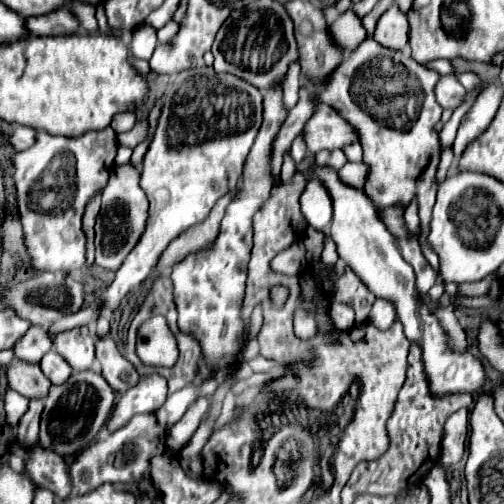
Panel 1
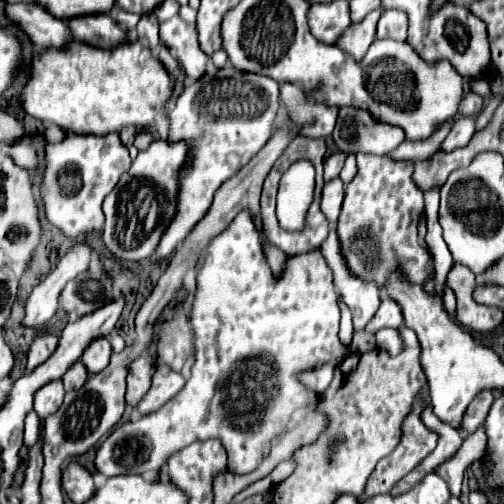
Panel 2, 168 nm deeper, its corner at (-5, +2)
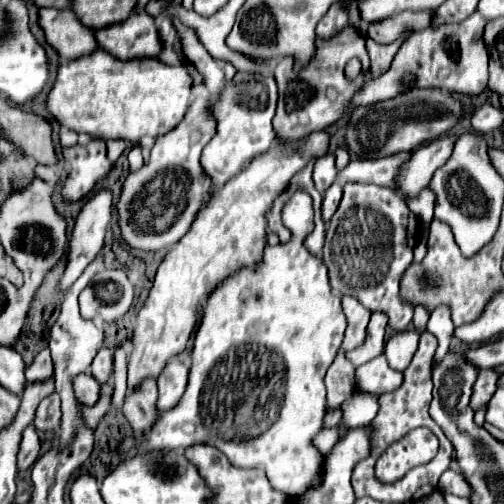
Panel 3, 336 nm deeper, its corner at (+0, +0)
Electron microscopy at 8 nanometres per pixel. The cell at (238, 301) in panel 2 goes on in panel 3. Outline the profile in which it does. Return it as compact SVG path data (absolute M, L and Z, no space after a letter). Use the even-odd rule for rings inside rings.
M298 187L288 203L284 203L282 223L292 233L292 241L286 243L288 247L266 245L260 259L260 271L240 271L240 275L224 279L224 283L212 291L196 329L188 387L180 403L170 411L160 413L156 427L148 431L148 439L144 439L144 435L124 437L116 445L116 453L122 459L126 459L132 451L172 451L186 449L196 443L212 443L230 459L234 467L264 469L270 483L276 487L286 475L286 495L292 499L296 499L300 495L300 487L306 489L310 479L316 475L322 457L320 451L310 445L310 439L322 427L322 417L326 413L324 375L340 349L346 317L342 313L340 299L330 289L328 269L320 257L310 255L303 245L304 237L314 228L314 210L312 197L302 187ZM224 383L228 383L230 395L220 397Z

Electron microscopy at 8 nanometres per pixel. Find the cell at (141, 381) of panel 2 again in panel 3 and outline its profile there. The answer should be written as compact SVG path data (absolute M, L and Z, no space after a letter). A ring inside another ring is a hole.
M144 379L144 383L140 383L140 387L136 387L136 391L130 391L126 395L122 413L130 421L130 427L134 429L136 435L148 431L152 427L152 423L156 421L156 417L158 417L156 397L158 397L158 393L156 393L154 379Z

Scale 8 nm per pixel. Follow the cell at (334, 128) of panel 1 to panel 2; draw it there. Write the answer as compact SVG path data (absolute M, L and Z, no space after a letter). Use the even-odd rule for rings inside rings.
M345 107L339 113L335 131L333 131L333 139L335 145L345 151L345 153L371 153L371 155L387 155L393 149L397 149L397 145L401 145L405 141L405 131L397 125L389 125L389 123L381 123L377 121L369 111L365 109L355 109L355 107Z

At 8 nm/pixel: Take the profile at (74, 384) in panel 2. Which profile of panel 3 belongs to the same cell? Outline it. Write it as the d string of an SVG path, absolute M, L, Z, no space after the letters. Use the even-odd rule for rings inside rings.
M76 375L74 379L74 395L76 399L80 399L80 403L84 405L94 405L98 401L98 391L100 385L92 375Z

